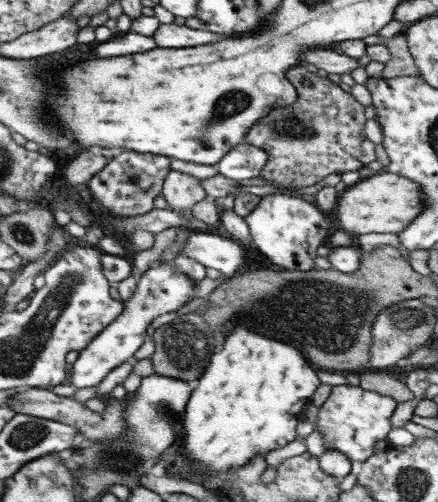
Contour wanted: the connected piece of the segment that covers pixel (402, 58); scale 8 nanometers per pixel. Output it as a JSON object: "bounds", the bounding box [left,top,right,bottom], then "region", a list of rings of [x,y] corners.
{"bounds":[381,34,418,79],"region":[[[403,34],[387,38],[384,45],[389,50],[391,57],[381,71],[382,78],[393,79],[393,77],[415,77],[418,75],[417,67],[413,64]]]}

